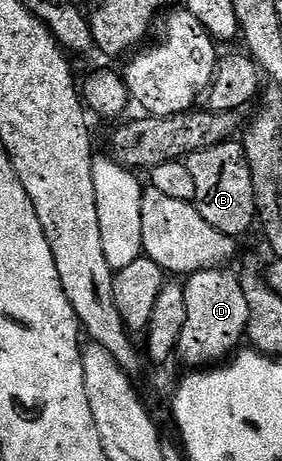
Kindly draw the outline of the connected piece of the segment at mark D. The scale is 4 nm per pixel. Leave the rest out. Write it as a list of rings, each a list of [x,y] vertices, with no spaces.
[[[219,267],[189,274],[184,281],[184,304],[188,306],[188,319],[184,322],[184,331],[180,331],[176,357],[190,365],[186,367],[206,367],[221,362],[241,346],[238,344],[243,344],[248,327],[248,299],[244,295],[241,276],[235,270],[233,273],[230,267]]]

